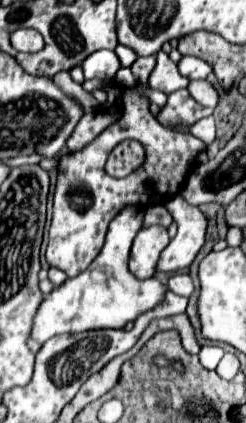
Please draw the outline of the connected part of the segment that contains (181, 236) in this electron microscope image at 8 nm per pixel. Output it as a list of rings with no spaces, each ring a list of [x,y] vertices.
[[[173,196],[165,204],[167,210],[171,210],[173,220],[177,222],[179,230],[177,236],[169,242],[169,246],[161,252],[157,262],[157,272],[173,272],[187,268],[201,246],[205,244],[205,230],[207,230],[207,218],[197,206],[191,206],[183,200],[183,196]]]

